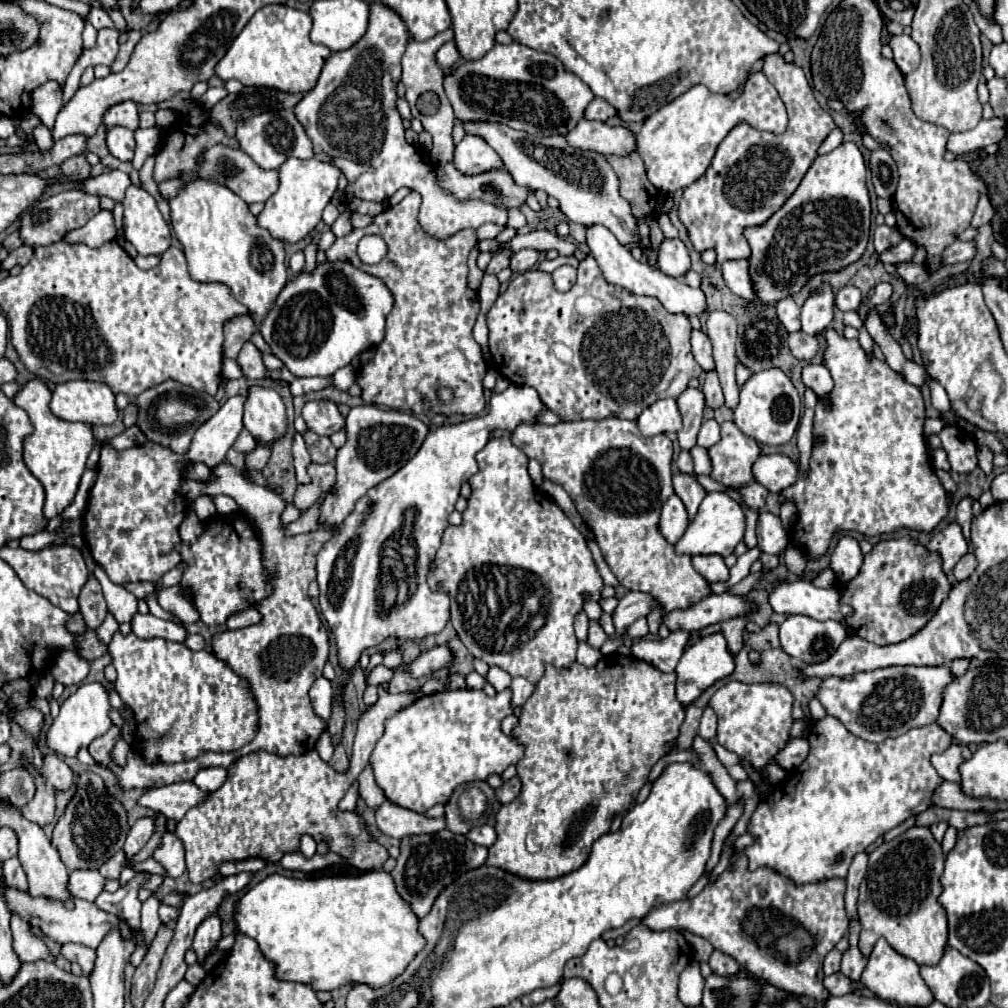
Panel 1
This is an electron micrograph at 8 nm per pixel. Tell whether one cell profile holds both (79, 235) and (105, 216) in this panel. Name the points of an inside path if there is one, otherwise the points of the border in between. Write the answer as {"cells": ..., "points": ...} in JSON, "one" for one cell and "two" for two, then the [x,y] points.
{"cells":"one","points":[[93,228]]}

